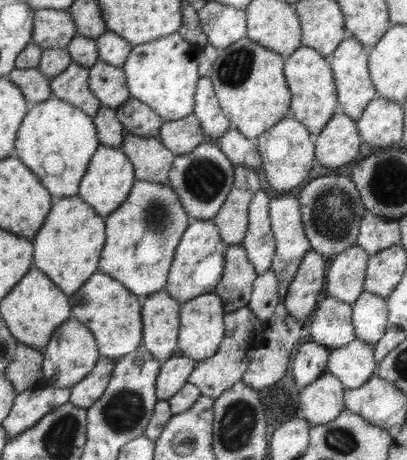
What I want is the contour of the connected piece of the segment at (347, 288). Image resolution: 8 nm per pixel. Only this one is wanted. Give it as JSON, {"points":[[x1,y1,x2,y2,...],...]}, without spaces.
{"points":[[357,245,333,257,327,278,328,295,353,305,365,291,364,285,370,258,371,255]]}

